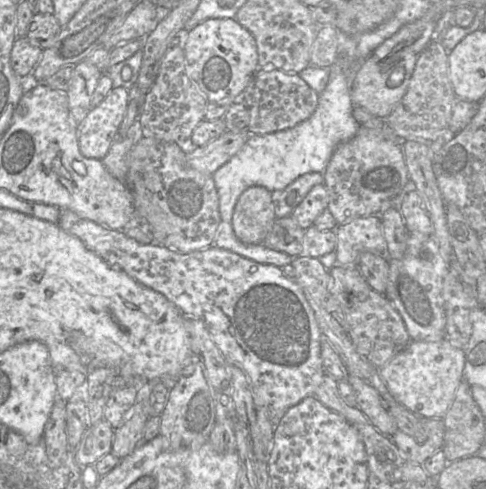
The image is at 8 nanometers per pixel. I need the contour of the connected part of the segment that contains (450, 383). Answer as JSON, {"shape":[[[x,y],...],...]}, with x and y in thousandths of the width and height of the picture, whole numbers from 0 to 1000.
{"shape":[[[918,689],[905,695],[852,697],[780,753],[782,769],[809,814],[862,853],[912,855],[928,828],[940,791],[953,775],[959,730],[951,712],[934,708]]]}

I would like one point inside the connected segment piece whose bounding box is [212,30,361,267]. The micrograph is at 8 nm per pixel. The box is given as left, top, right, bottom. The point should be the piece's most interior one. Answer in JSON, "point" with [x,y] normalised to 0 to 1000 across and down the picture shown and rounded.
{"point":[564,327]}

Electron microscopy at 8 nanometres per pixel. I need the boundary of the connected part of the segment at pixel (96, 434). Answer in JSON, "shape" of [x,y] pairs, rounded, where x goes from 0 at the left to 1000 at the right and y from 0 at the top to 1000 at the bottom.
{"shape":[[[210,857],[175,881],[163,912],[154,918],[156,947],[173,961],[228,924],[237,877]]]}

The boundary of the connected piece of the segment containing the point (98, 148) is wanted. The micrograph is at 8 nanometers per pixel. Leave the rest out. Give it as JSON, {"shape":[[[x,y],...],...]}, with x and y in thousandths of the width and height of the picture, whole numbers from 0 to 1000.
{"shape":[[[255,178],[230,180],[214,204],[191,217],[160,262],[165,313],[177,323],[210,327],[243,280],[245,260],[265,213],[265,186]]]}

